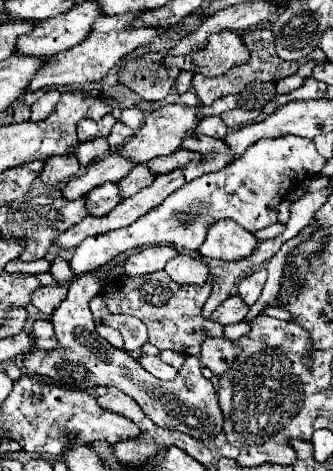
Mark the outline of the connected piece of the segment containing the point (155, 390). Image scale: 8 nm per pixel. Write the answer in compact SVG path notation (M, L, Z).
M114 260L114 268L106 272L92 272L78 276L72 286L68 288L66 300L54 310L52 324L54 332L58 336L58 348L56 352L42 352L42 350L30 350L24 354L24 368L30 376L42 376L50 378L54 382L60 382L60 386L72 386L74 390L88 390L98 386L112 386L120 392L128 394L138 402L138 406L144 410L144 414L156 422L160 428L178 430L184 434L190 434L196 440L210 440L216 434L222 432L222 410L218 404L218 394L210 380L202 376L202 366L198 356L186 356L182 368L178 370L178 376L170 382L162 382L154 378L150 372L146 372L138 360L134 360L124 350L114 348L110 342L104 342L92 320L92 312L88 308L90 300L100 294L104 286L104 278L112 276L116 278L122 274L122 260Z

